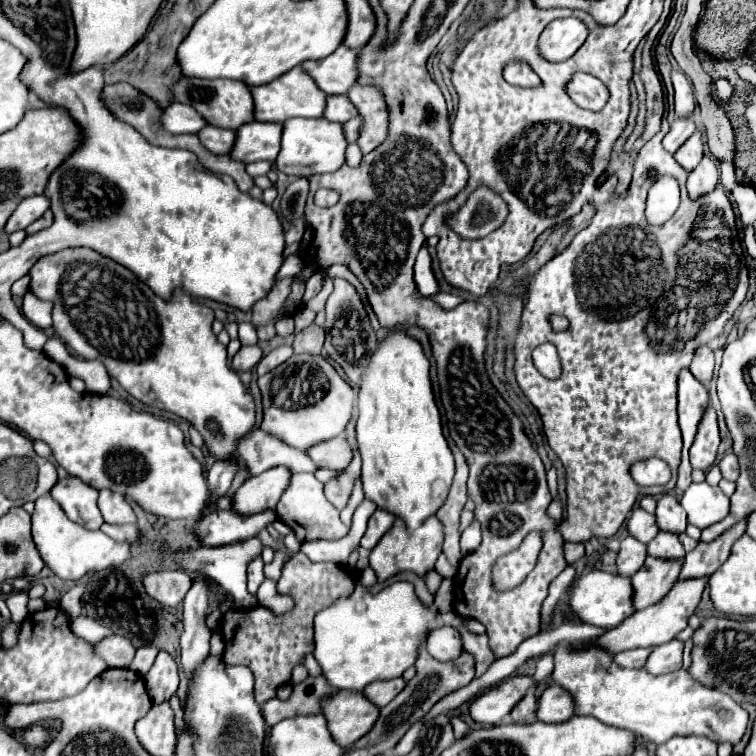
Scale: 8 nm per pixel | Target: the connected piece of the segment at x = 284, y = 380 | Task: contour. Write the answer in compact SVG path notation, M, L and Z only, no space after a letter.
M294 354L272 372L260 376L258 386L264 404L262 430L300 450L340 436L354 414L354 388L322 356Z

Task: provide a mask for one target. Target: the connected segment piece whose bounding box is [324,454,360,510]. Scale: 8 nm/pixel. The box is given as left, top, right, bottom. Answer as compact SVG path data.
M358 454L358 456L352 460L352 464L340 474L340 478L336 478L336 480L332 480L332 482L326 482L326 486L324 486L326 498L328 498L338 510L342 510L342 508L348 504L348 498L350 498L354 480L358 478L358 472L360 472L360 454Z

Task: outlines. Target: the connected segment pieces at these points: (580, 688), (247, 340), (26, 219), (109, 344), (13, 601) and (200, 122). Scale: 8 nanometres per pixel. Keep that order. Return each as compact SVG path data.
M558 644L554 650L554 672L552 680L560 684L564 690L572 692L576 696L576 714L586 714L586 716L596 716L608 726L624 728L638 732L644 740L650 740L654 744L664 744L672 736L706 736L716 744L728 742L728 744L738 744L746 732L748 724L748 712L734 702L730 696L716 688L708 688L694 680L686 670L678 670L672 674L662 674L662 676L652 676L644 668L634 668L626 670L614 662L614 654L596 646L596 644Z
M246 322L240 324L240 342L242 344L256 344L258 342L256 330L254 330L252 324L246 324Z
M30 196L24 198L18 208L14 210L14 214L8 218L4 232L12 234L16 230L24 230L28 224L32 224L34 220L38 220L46 210L50 208L50 200L46 196Z
M68 248L40 258L32 266L30 278L30 290L38 298L54 302L54 328L74 354L86 360L100 360L108 374L140 402L188 420L202 434L212 458L238 458L238 440L248 436L256 424L256 402L238 374L229 367L226 346L222 346L212 332L214 312L208 306L198 304L184 292L176 292L174 298L166 302L128 268L84 248Z
M26 590L12 592L6 598L6 604L8 604L8 610L12 614L12 622L20 624L24 620L24 616L28 616L28 592Z
M174 102L162 114L162 124L172 134L186 134L186 132L200 132L208 122L188 104Z

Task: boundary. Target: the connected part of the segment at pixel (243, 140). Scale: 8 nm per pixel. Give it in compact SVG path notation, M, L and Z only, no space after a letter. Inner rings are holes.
M264 122L246 124L236 132L236 144L230 156L240 162L246 160L274 162L280 152L280 138L282 138L282 124L264 124Z

